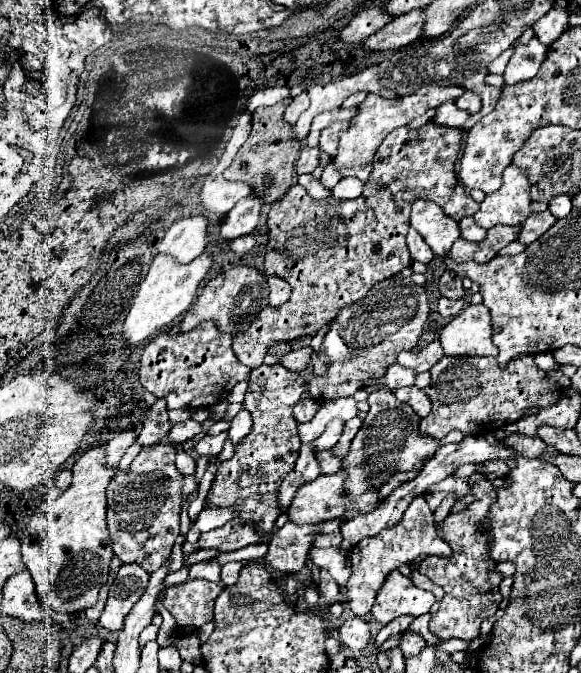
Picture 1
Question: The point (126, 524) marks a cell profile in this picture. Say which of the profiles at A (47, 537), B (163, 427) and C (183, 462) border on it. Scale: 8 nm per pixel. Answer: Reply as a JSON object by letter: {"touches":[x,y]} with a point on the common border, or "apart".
{"A":{"touches":[106,512]},"B":{"touches":[154,444]},"C":{"touches":[176,466]}}

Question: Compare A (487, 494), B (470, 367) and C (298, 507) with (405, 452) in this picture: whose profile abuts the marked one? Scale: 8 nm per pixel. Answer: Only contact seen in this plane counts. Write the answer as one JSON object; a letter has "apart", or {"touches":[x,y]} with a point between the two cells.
{"A":"apart","B":{"touches":[433,437]},"C":{"touches":[365,490]}}

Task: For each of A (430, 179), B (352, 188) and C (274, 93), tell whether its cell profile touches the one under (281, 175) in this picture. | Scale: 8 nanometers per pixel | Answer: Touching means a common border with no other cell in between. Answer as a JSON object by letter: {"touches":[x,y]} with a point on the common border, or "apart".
{"A":{"touches":[284,193]},"B":"apart","C":{"touches":[271,105]}}

